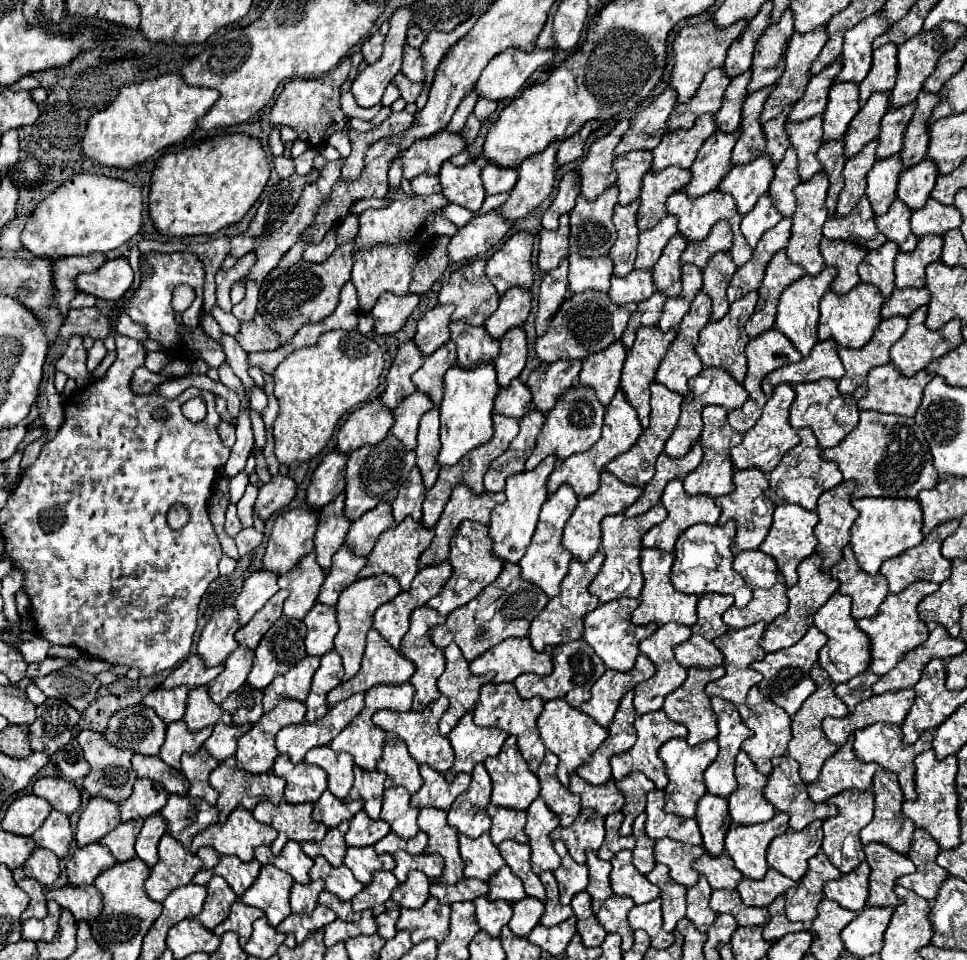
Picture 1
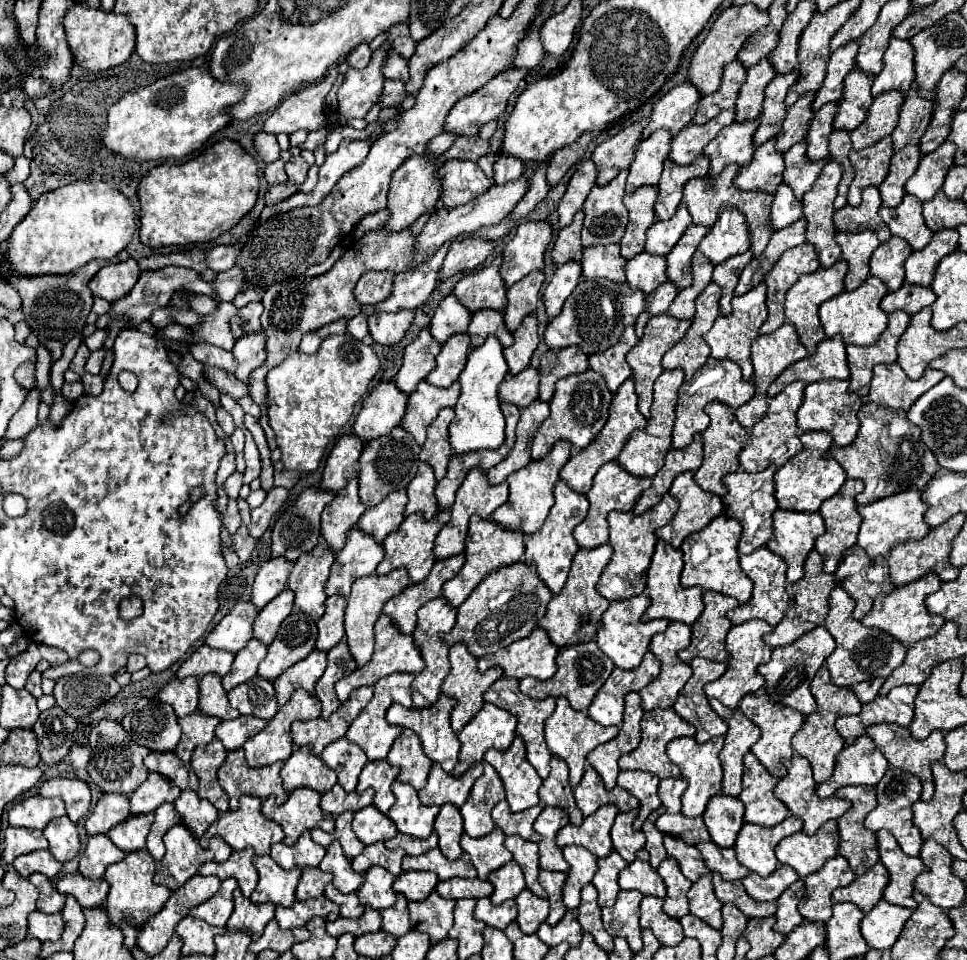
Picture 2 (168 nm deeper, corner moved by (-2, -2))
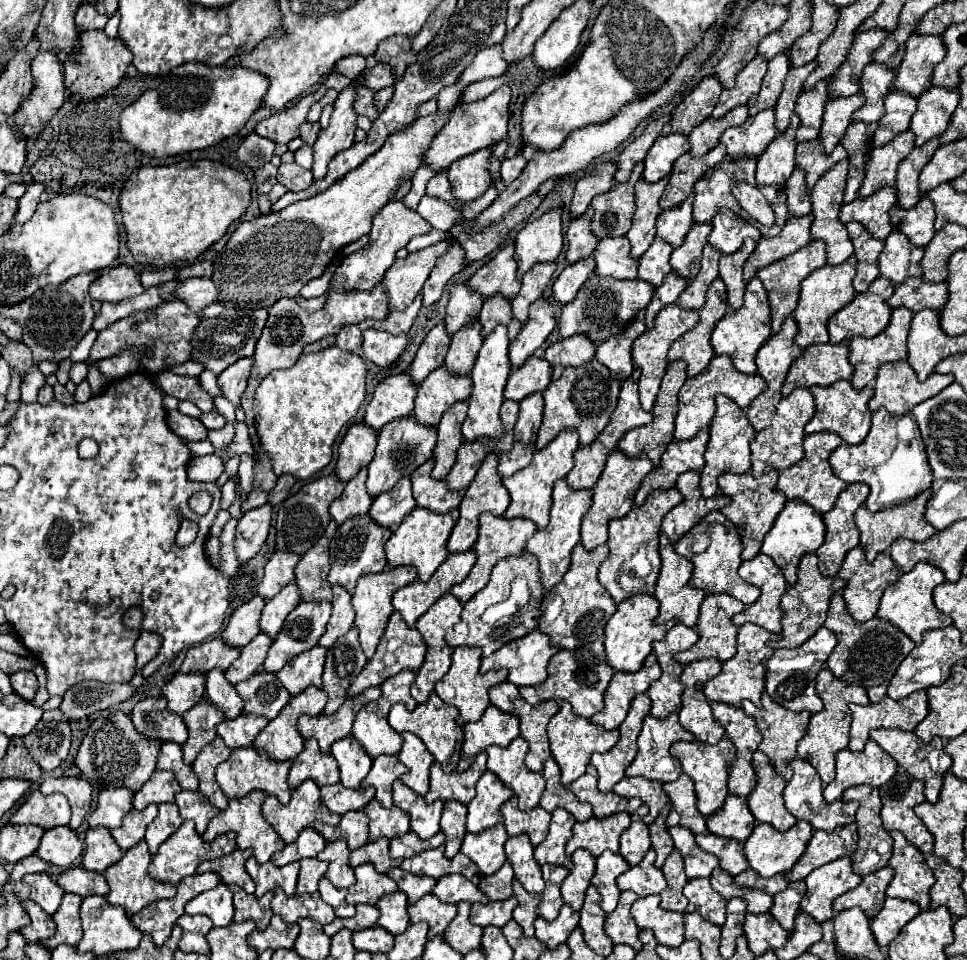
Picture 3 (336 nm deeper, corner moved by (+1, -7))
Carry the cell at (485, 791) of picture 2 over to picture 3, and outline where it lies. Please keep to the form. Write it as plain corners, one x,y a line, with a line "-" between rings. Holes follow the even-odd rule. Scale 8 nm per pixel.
484,772
476,784
476,796
468,802
468,832
478,834
502,822
504,818
500,814
500,806
508,798
512,798
512,790
508,790
496,774

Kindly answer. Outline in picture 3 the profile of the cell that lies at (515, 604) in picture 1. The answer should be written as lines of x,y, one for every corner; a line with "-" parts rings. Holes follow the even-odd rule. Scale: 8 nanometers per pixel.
524,552
520,556
510,556
500,560
492,570
490,582
464,604
462,620
458,626
450,628
446,634
446,642
456,646
478,646
482,648
482,656
490,656
500,650
504,644
526,636
538,626
540,620
540,602
544,598
544,588
540,584
540,572
536,556

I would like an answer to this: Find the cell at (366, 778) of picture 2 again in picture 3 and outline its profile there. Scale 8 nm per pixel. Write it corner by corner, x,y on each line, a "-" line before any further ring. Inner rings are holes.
378,756
372,764
372,770
362,780
362,786
376,788
376,800
384,808
392,808
392,784
398,776
406,772
406,766
398,760
398,756

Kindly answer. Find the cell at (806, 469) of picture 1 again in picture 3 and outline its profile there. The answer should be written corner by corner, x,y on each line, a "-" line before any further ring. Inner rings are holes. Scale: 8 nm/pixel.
818,432
818,434
806,436
806,438
804,438
804,452
806,452
804,458
802,458
798,464
794,464
794,466
786,468
784,472
780,472
776,490
782,492
788,500
804,500
806,504
810,504
810,506
812,506
816,512
820,512
820,514
832,510
838,494
840,494
842,490
846,490
846,486
848,486
844,480
840,480
840,478
834,474
834,470
832,470
832,466
830,466
830,462
828,462
830,454
832,454
840,444
842,444
842,438
840,438
838,434
834,434
834,432

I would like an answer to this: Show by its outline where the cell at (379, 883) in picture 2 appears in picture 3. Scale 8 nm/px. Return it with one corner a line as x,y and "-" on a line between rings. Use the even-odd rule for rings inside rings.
362,864
354,868
356,872
356,884
348,888
346,902
348,904
376,904
384,894
390,894
396,890
396,882
388,878
386,874
380,874
374,870
372,864

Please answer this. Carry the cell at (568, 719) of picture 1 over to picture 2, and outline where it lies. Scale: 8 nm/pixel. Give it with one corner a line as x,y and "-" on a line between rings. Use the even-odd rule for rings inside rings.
559,697
553,715
545,721
545,743
553,755
561,757
569,765
569,783
573,787
577,787
581,781
581,775
585,771
587,753
593,751
597,745
611,741
617,735
617,731
619,731
619,727
603,727
603,725
595,723
593,719
589,719
587,713
571,709
571,705
565,697

